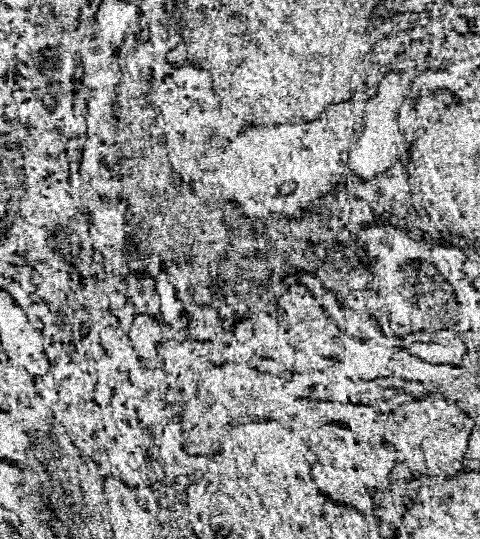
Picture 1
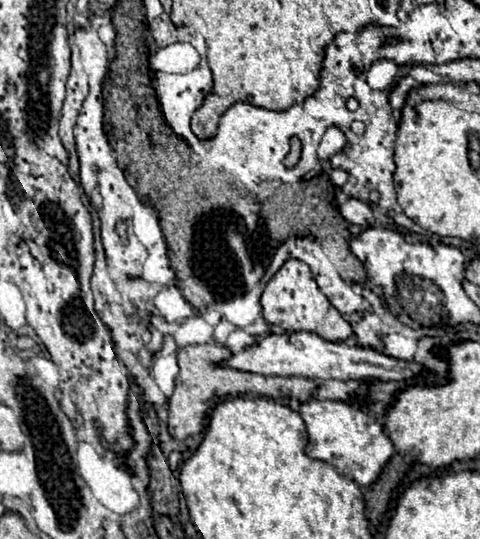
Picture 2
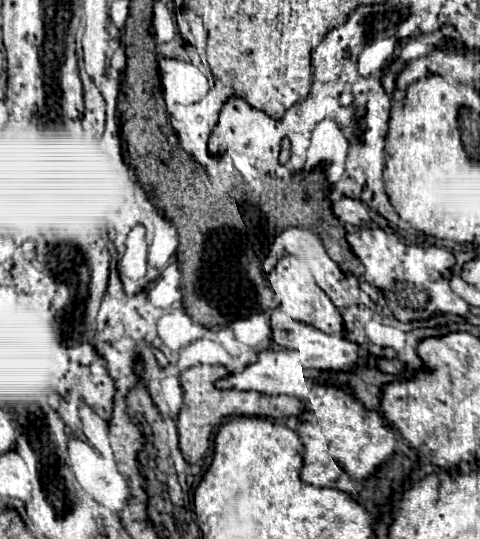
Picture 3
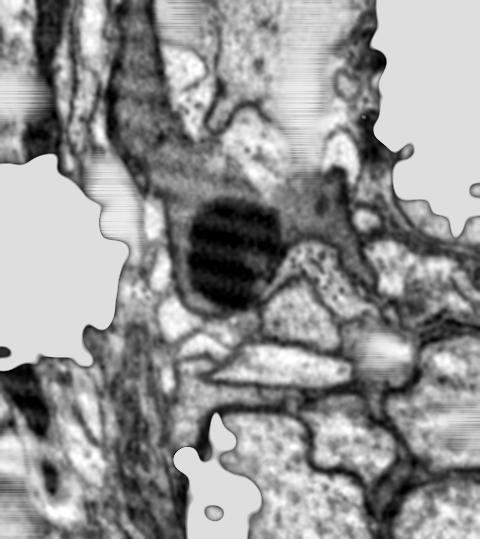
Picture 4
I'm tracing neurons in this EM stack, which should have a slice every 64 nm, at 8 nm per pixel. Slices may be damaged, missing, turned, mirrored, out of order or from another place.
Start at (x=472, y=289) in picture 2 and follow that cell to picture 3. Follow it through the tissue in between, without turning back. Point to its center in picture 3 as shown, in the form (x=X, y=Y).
(x=472, y=295)

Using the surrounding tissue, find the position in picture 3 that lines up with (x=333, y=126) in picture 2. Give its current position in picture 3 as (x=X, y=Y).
(x=326, y=126)

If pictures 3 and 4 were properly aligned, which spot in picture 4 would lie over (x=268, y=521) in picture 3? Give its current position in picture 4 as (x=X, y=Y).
(x=277, y=510)

